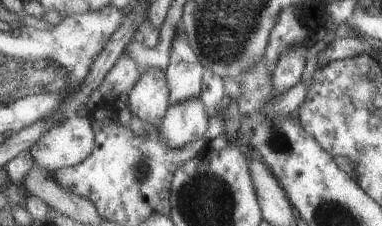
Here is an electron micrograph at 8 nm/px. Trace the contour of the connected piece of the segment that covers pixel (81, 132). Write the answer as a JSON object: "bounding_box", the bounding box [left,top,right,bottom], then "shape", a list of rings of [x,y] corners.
{"bounding_box":[31,117,96,173],"shape":[[[87,117],[57,121],[31,149],[37,165],[55,173],[77,166],[93,153],[96,143],[96,123]]]}

